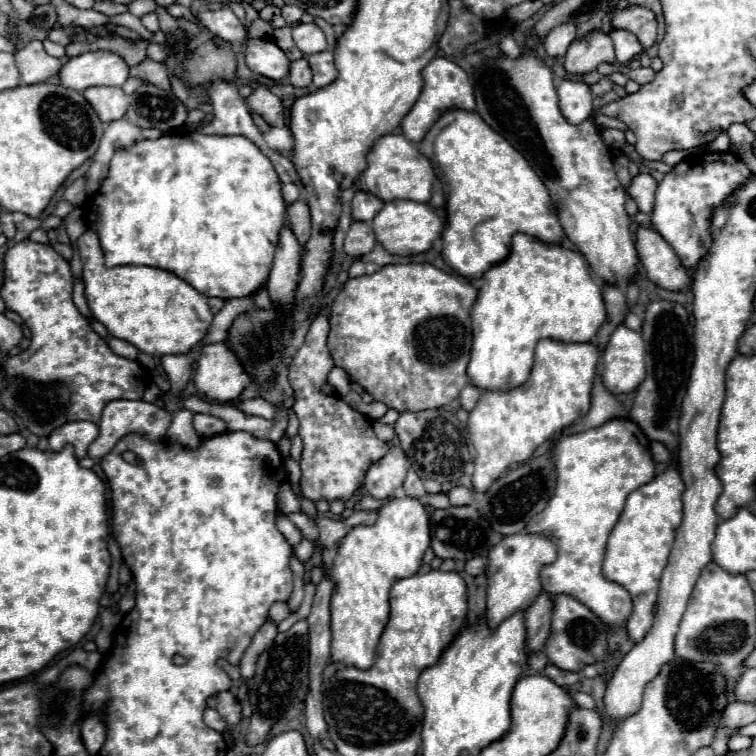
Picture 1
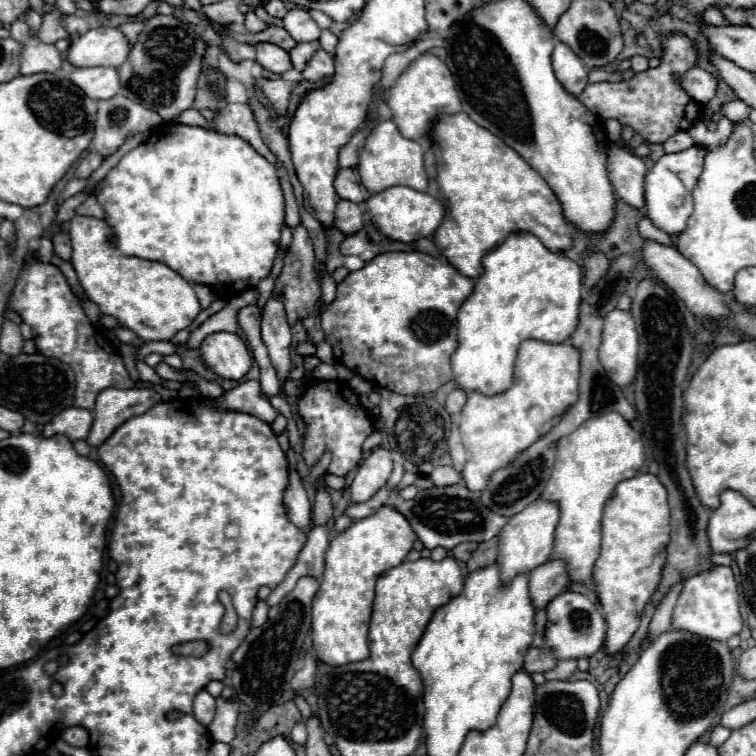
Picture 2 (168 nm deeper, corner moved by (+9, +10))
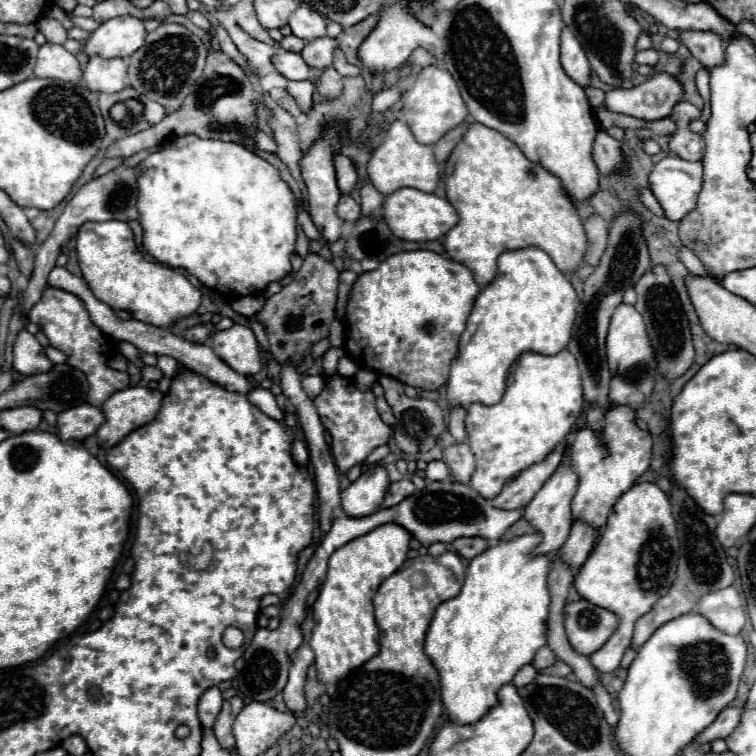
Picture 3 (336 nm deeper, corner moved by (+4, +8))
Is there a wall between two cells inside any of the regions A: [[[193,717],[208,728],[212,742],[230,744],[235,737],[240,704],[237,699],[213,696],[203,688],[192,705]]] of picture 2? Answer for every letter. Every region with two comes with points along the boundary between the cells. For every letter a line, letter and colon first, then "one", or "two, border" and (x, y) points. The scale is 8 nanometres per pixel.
A: two, border (216, 696), (214, 715), (208, 727)

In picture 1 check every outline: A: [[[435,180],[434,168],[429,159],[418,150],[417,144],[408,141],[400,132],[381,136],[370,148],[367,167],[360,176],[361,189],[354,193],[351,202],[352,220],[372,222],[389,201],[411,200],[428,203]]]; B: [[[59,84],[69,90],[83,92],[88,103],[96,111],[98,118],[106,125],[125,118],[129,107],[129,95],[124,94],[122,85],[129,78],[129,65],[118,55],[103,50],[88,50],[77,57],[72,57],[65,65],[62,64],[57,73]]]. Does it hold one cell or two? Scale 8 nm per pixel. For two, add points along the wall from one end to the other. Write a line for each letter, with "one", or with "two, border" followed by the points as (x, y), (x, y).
A: two, border (361, 188), (373, 194), (385, 202)
B: two, border (120, 88), (118, 86), (90, 86), (83, 92)

